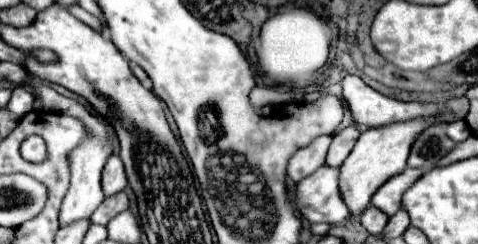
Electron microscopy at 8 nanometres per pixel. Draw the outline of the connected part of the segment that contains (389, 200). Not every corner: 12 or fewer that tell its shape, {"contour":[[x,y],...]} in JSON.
{"contour":[[407,168],[371,198],[383,214],[399,210],[401,194],[423,174]]}

